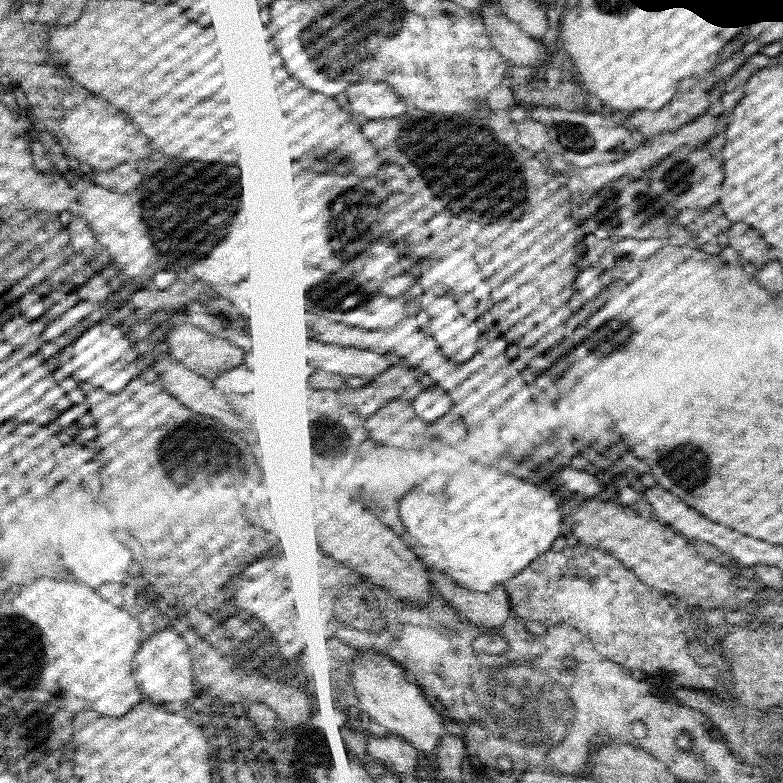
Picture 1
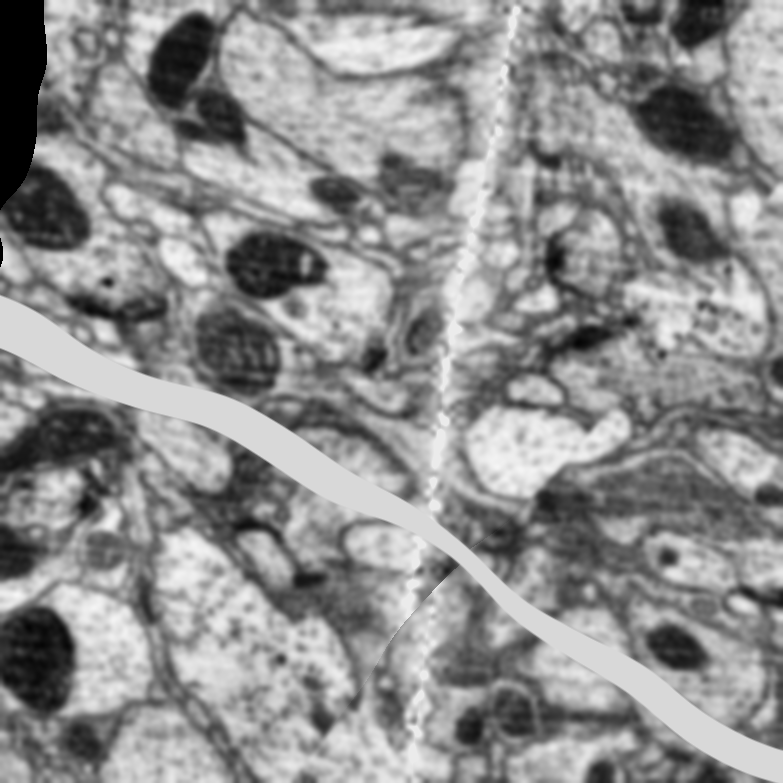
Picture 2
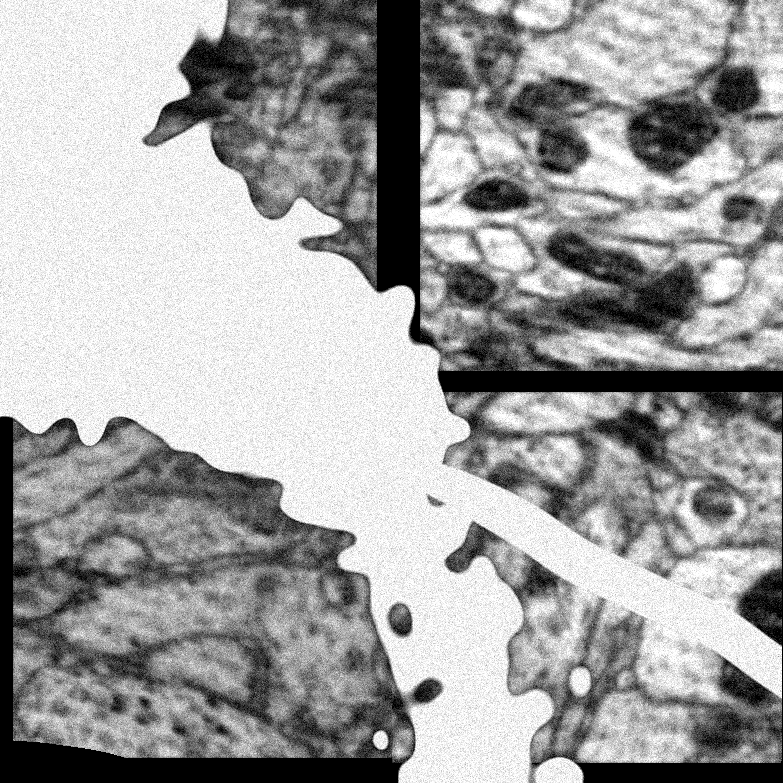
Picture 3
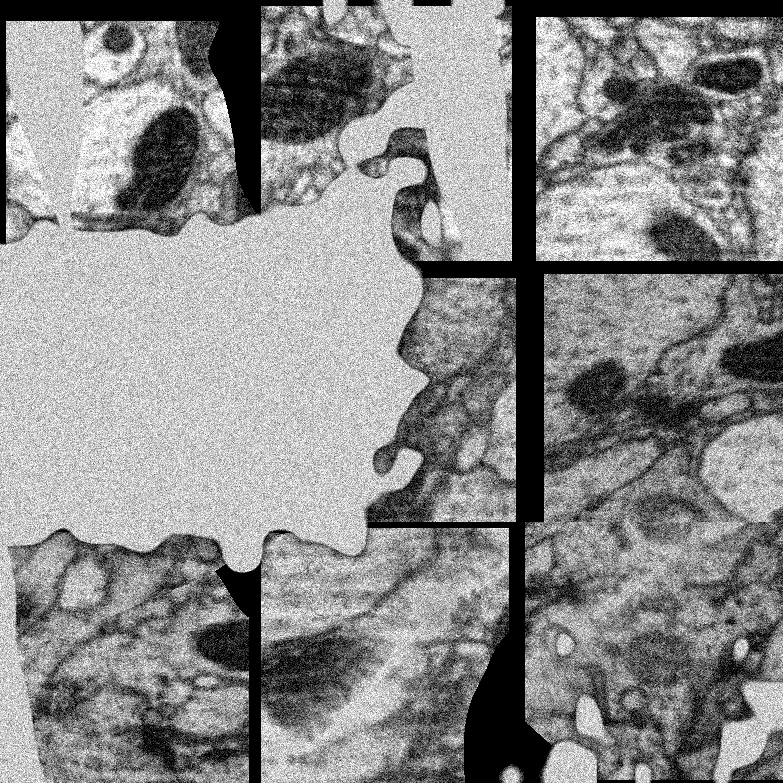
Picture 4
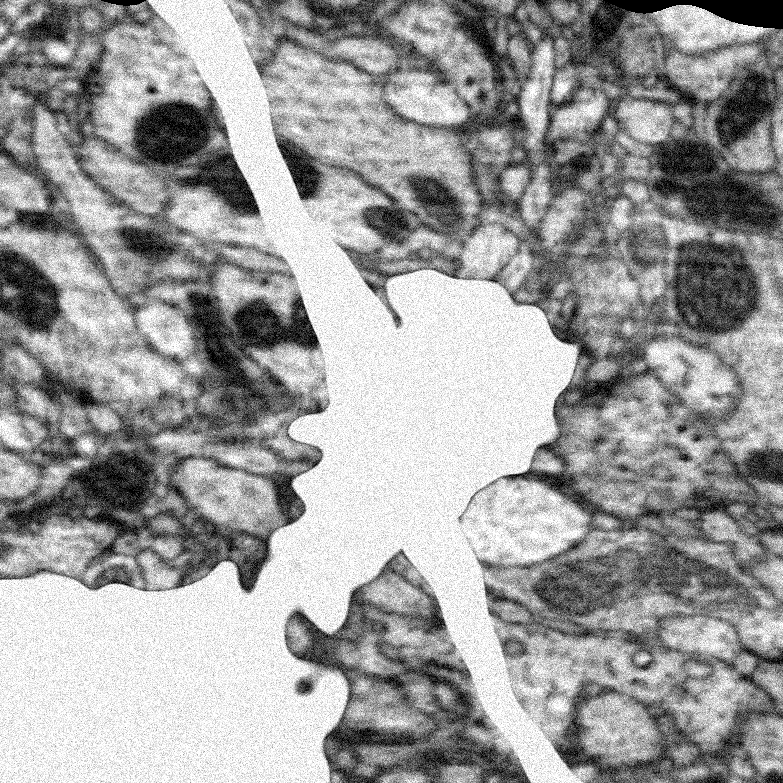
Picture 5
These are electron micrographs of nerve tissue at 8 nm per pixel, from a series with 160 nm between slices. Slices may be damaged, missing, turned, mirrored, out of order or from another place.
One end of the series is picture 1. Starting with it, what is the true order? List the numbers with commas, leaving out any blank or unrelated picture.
1, 4, 3, 5, 2

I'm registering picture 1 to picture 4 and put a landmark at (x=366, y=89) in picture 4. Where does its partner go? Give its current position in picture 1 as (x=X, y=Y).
(x=420, y=153)

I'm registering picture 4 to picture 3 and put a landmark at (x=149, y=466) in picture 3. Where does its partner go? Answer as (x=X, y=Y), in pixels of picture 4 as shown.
(x=588, y=491)

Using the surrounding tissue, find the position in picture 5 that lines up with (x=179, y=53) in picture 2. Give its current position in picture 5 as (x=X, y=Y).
(x=183, y=113)

